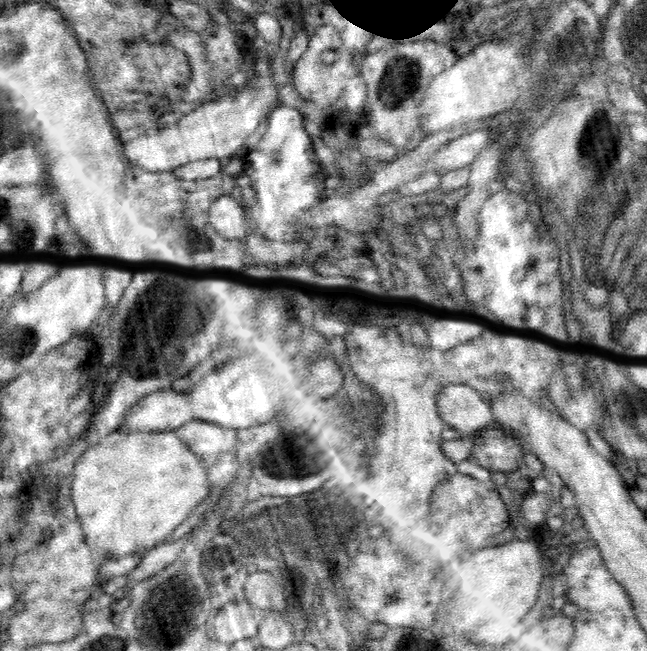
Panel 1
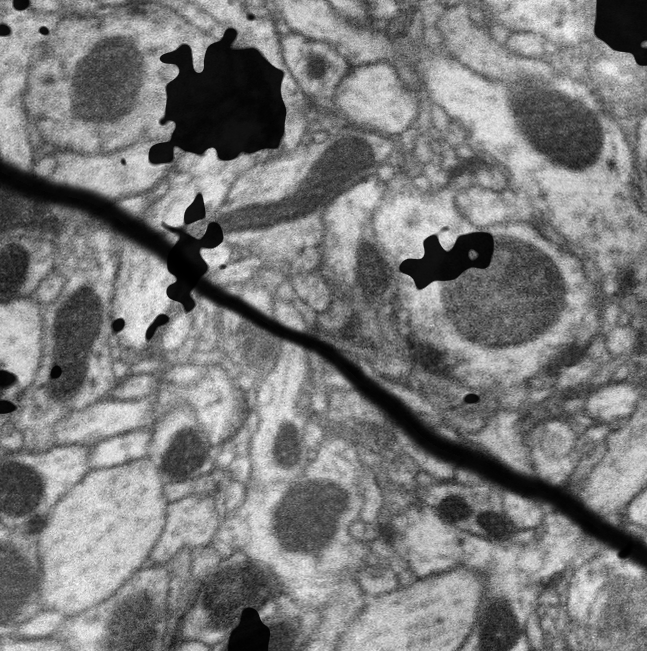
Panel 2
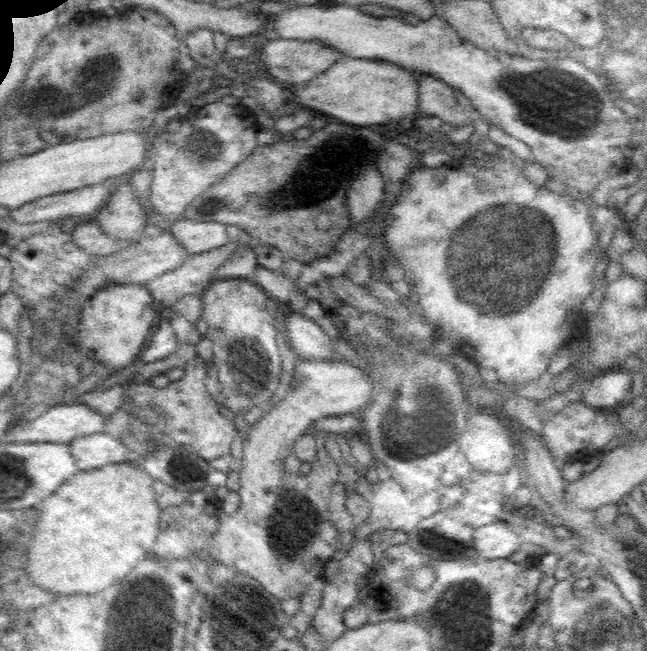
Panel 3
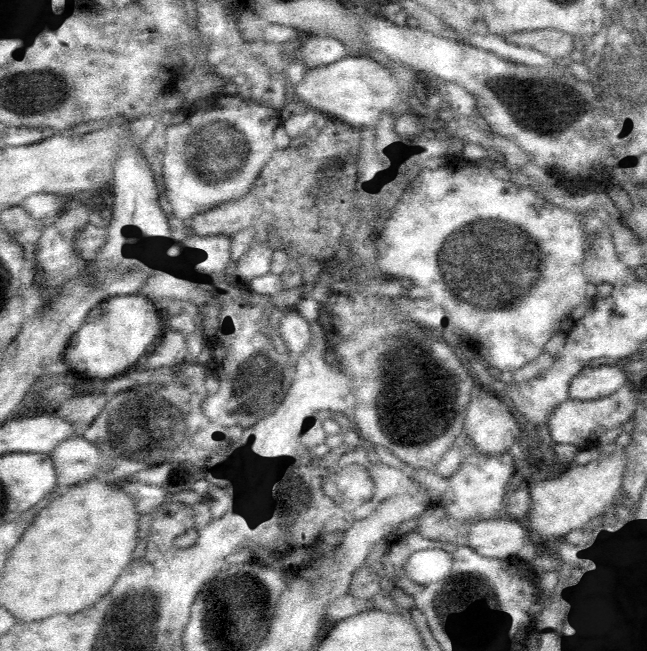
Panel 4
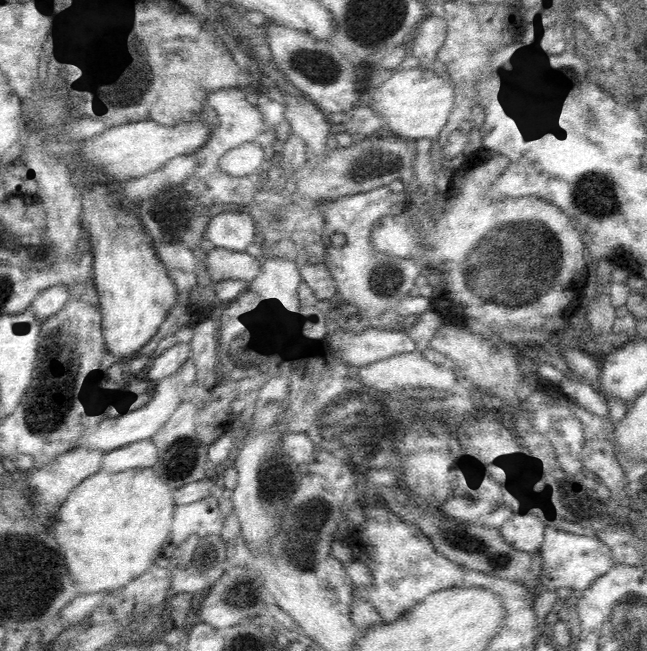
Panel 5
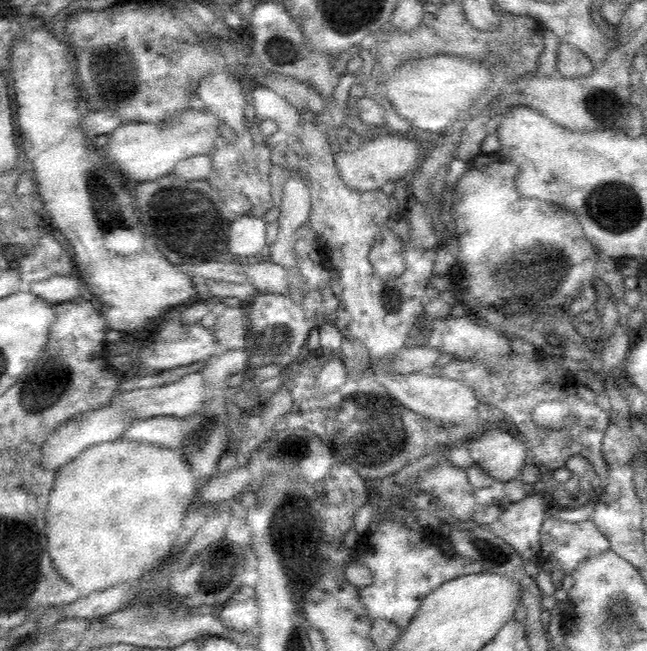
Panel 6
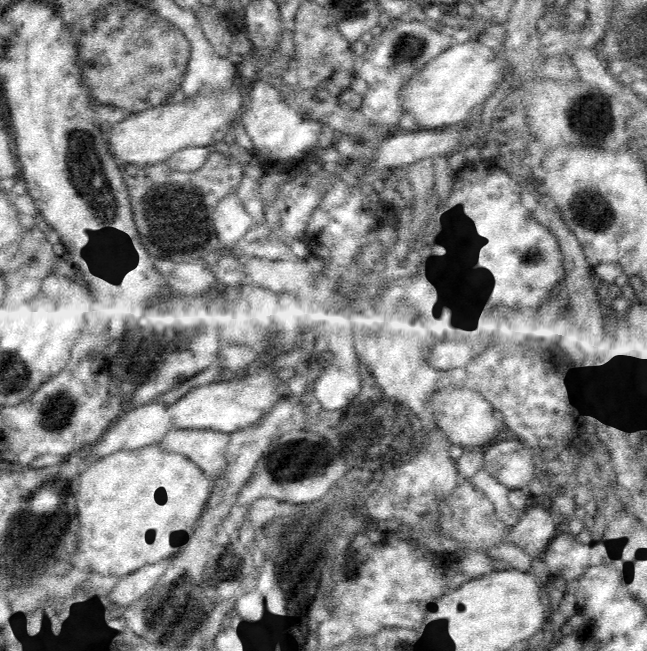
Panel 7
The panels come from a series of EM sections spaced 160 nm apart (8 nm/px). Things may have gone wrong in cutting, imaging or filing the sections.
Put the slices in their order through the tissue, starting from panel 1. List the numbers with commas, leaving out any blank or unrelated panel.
1, 7, 6, 5, 2, 3, 4

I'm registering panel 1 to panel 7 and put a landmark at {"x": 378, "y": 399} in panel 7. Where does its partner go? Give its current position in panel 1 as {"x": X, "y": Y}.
{"x": 364, "y": 379}

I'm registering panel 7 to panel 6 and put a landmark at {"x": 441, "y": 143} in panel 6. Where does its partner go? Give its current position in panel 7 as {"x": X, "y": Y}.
{"x": 432, "y": 140}

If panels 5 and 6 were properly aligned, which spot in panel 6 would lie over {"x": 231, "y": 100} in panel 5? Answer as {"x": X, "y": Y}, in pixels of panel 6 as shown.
{"x": 225, "y": 97}

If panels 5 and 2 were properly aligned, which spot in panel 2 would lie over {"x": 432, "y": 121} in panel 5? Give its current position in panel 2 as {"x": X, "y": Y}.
{"x": 411, "y": 119}

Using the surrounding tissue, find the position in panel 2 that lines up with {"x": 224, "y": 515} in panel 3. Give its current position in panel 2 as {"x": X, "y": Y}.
{"x": 220, "y": 497}

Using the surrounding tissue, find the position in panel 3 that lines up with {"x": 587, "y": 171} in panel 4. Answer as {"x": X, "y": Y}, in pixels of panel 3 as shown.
{"x": 587, "y": 156}

